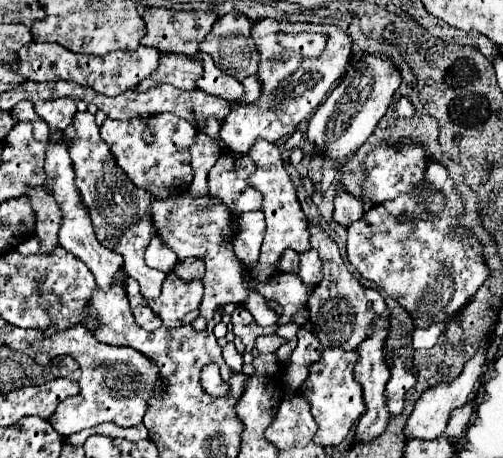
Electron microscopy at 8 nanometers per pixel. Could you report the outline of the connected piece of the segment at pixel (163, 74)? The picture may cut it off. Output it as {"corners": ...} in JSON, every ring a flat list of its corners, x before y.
{"corners":[[163,53,159,59,159,67,143,79,135,89,137,91,149,91,161,83,169,83,179,89,195,89,195,79,203,73,201,63,195,61,189,55,177,55,177,53]]}

